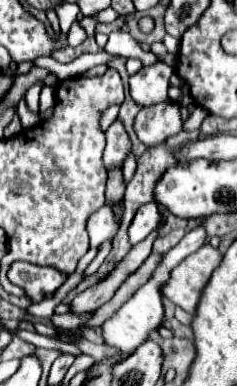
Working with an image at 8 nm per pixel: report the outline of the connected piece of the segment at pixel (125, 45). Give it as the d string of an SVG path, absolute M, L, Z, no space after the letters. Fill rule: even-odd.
M114 31L108 35L108 43L106 43L104 51L110 55L138 57L138 59L142 59L144 65L152 65L154 61L158 61L154 53L146 53L132 35L123 31Z

